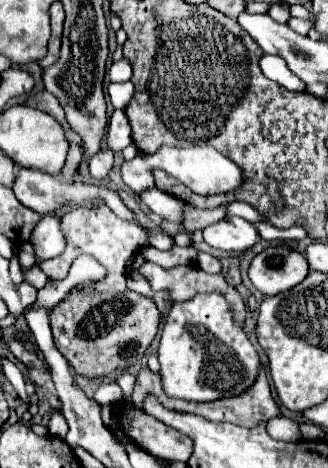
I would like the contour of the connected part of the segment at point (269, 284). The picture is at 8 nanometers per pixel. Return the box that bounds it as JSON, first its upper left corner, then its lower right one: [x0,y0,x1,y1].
[249,246,309,296]

